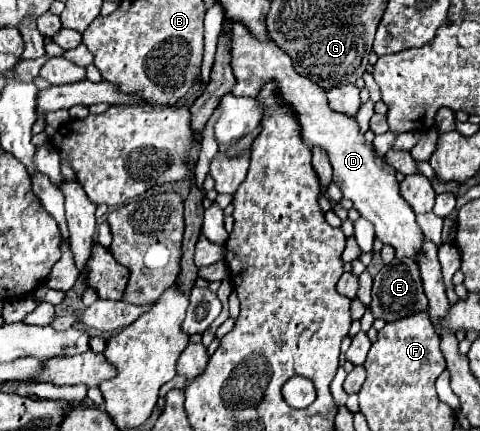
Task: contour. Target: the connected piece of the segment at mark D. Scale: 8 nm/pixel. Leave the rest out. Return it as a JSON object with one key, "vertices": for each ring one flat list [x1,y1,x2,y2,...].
{"vertices":[[233,22,231,34,233,34,231,68,237,78,237,84,231,94,255,98,267,80,275,80,283,100,299,116,303,140,307,144,319,146,327,152,331,166,333,166,333,182,341,188,343,198,351,200,355,204,355,208,359,210,359,214,375,226,375,234,383,244,391,244,395,248,397,258,405,258,405,256,415,258,421,248,421,242,423,242,423,232,421,232,419,224,415,222,415,212,401,198,395,170,385,160,385,156,377,154,372,148,372,144,368,144,364,135,359,131,355,117,347,116,343,112,335,112,327,104,325,88,321,88,319,84,313,84,309,78,297,74,291,58,281,48,277,48,277,44,255,40,247,32,247,28,239,22]]}

